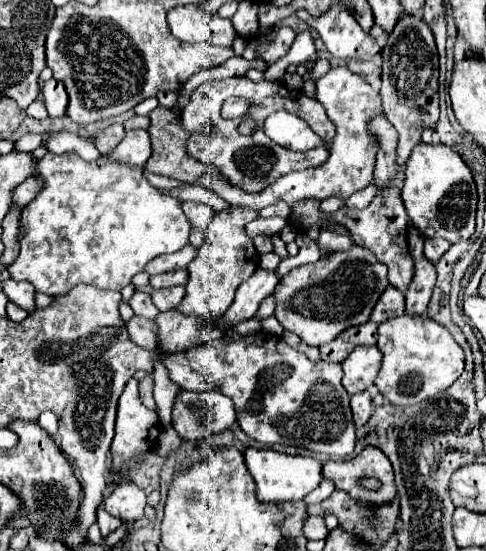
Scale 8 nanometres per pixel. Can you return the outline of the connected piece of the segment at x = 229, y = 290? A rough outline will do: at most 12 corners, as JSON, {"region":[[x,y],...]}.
{"region":[[257,211],[211,219],[175,311],[217,319],[259,255],[245,235]]}

